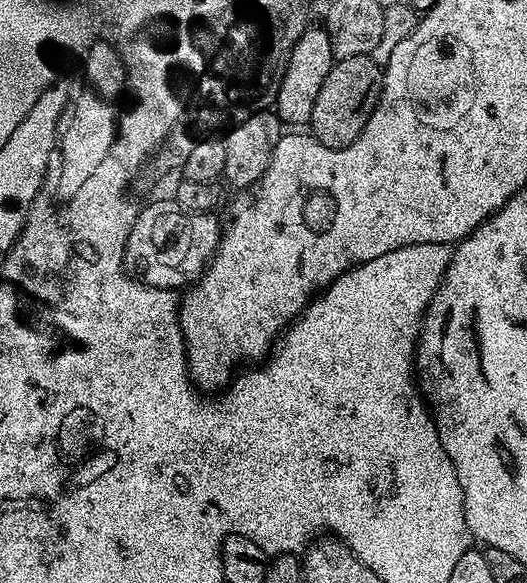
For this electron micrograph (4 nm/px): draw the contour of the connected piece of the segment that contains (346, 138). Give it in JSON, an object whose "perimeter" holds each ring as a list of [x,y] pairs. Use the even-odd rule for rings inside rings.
{"perimeter":[[[357,53],[355,57],[343,56],[334,65],[328,79],[324,79],[324,87],[316,99],[316,107],[308,122],[313,136],[319,142],[327,141],[327,146],[347,149],[366,130],[368,119],[382,98],[383,84],[383,66],[375,62],[373,57],[365,53]]]}

